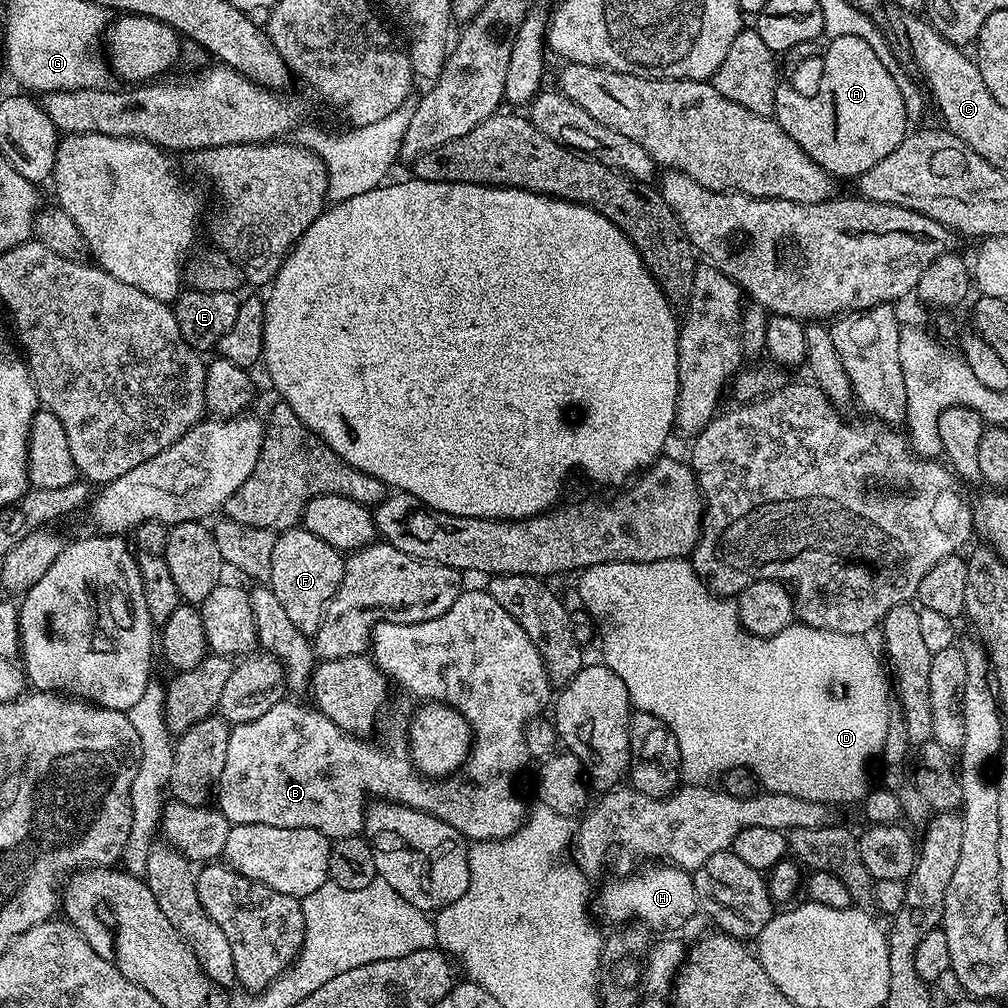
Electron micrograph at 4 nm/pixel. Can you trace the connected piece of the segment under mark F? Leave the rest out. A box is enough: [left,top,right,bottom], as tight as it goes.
[268,526,345,638]

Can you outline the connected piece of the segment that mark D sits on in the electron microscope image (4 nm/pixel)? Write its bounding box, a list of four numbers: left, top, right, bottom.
[579,559,890,806]

